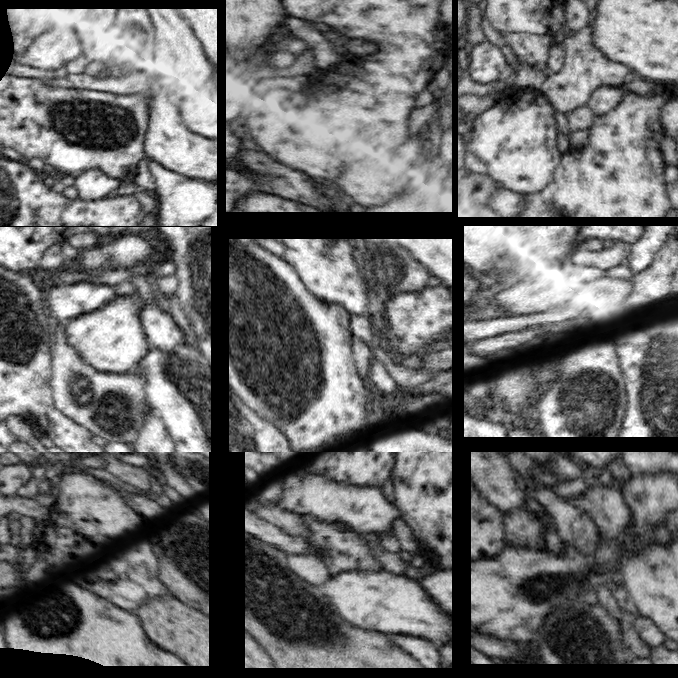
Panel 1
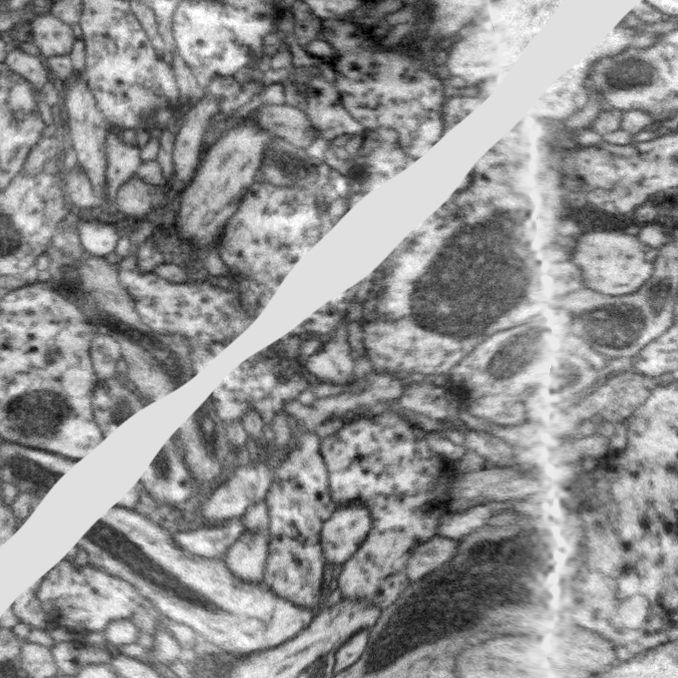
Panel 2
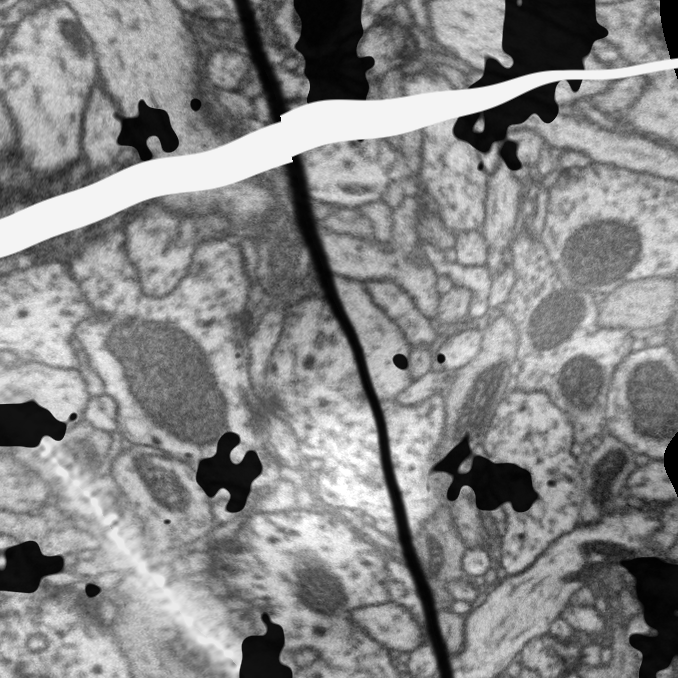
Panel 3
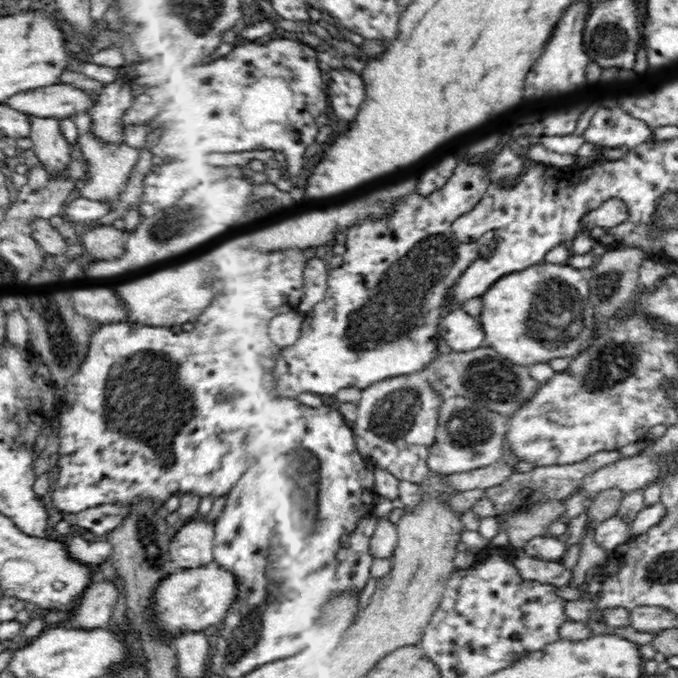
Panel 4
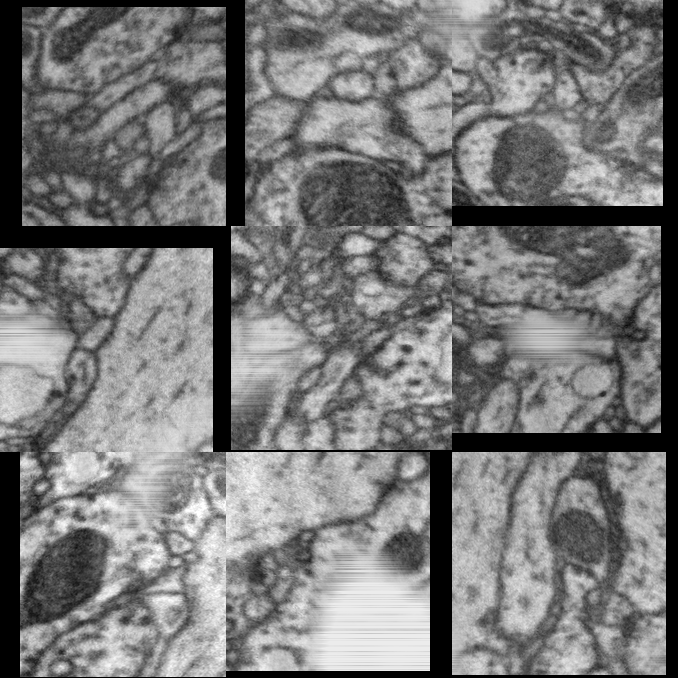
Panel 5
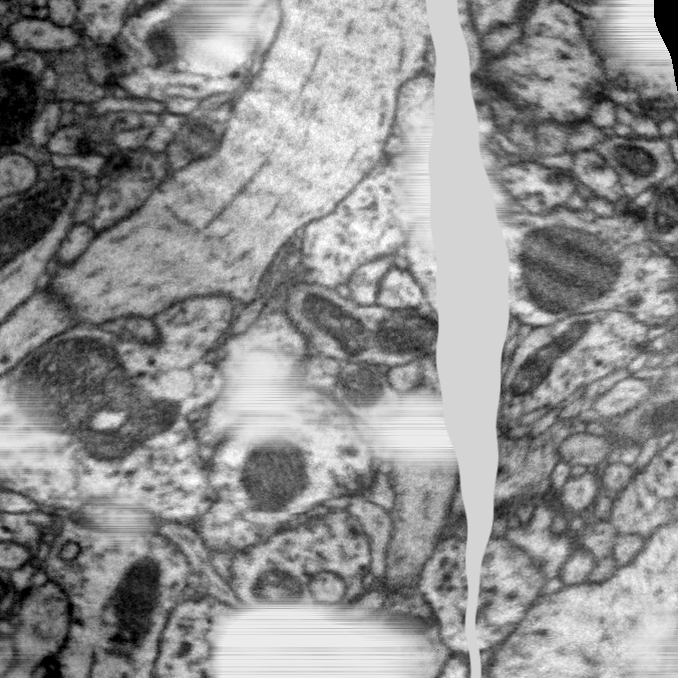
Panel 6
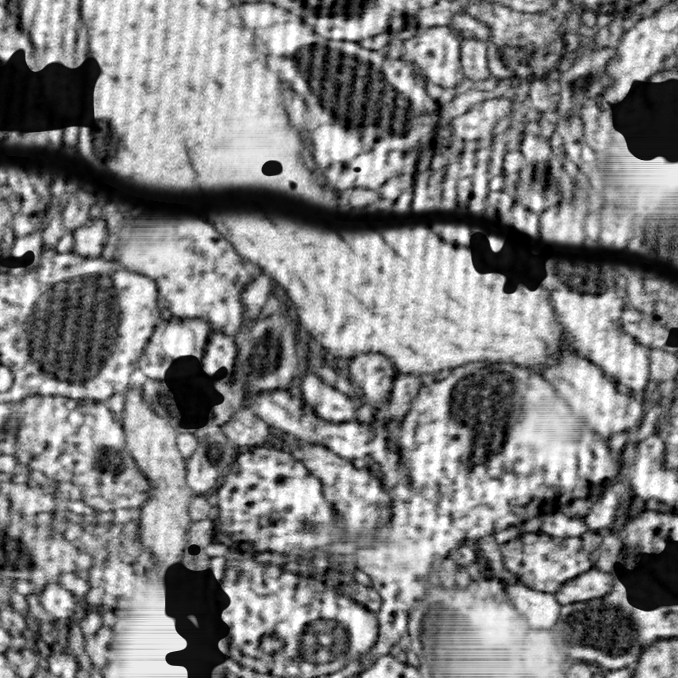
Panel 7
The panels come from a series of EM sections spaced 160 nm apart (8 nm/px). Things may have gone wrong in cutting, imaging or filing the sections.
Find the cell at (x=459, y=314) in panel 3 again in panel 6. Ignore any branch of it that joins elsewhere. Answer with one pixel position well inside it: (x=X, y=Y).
(x=10, y=174)

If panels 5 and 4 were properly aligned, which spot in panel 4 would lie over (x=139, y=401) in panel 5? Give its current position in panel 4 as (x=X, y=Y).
(x=404, y=125)

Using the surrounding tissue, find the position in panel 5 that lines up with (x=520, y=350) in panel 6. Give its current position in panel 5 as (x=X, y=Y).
(x=40, y=25)

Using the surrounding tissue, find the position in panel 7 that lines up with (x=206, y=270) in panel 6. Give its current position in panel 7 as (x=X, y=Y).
(x=369, y=310)

